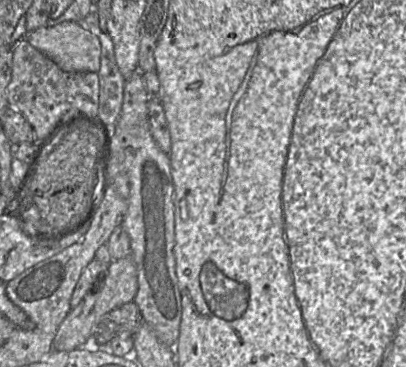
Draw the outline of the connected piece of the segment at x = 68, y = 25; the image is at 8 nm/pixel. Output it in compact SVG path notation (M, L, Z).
M67 21L52 27L38 28L27 32L23 39L52 60L62 71L98 73L100 69L99 39L77 22Z

